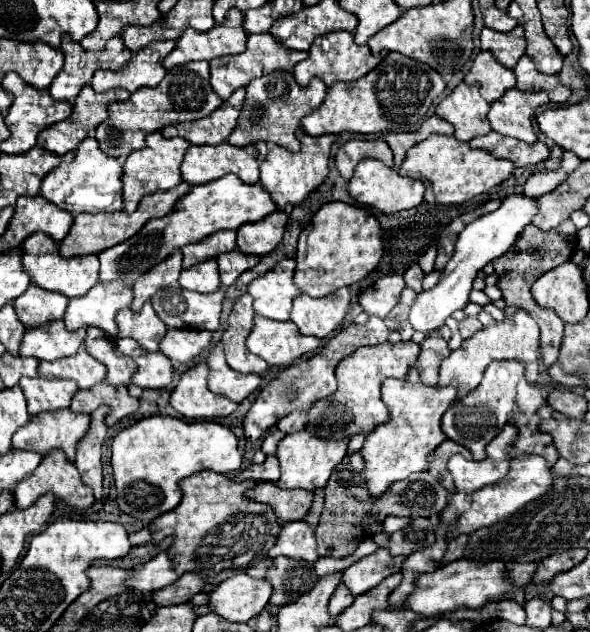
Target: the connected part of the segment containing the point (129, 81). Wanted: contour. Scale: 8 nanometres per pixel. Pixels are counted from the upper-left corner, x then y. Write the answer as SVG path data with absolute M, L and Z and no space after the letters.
M158 41L156 45L148 45L148 49L134 53L128 65L120 71L96 71L90 83L92 89L104 93L120 87L134 93L140 87L156 87L166 75L162 59L174 49L174 45L174 41Z

